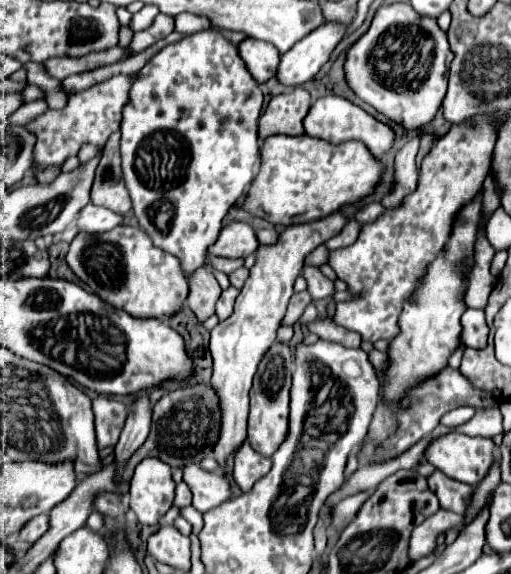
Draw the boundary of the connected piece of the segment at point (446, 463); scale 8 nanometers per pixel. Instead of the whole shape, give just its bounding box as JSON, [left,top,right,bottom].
[424,432,494,486]

